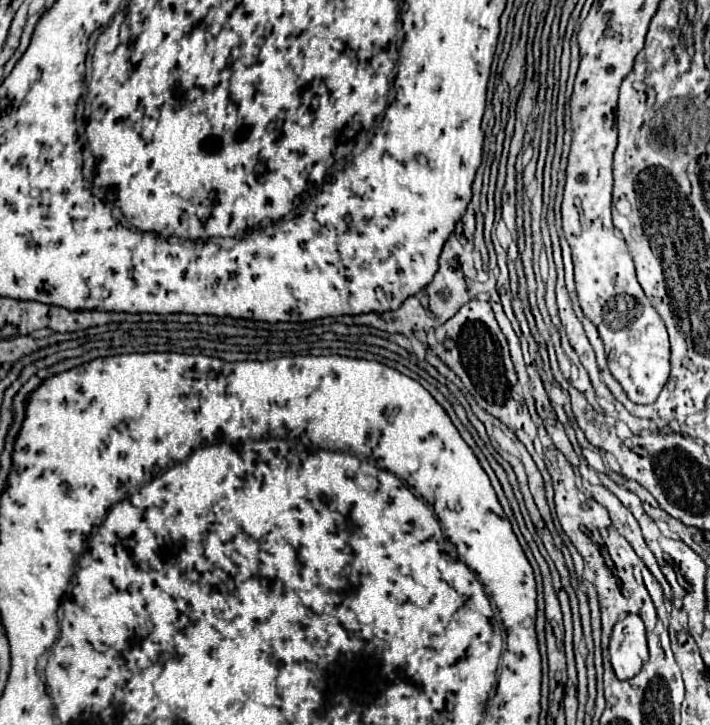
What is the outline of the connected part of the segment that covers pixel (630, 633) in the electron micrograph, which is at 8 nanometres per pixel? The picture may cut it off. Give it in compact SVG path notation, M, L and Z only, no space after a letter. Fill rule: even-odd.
M629 614L615 624L609 642L609 656L613 672L619 680L629 680L641 670L643 660L647 660L649 652L645 626L639 616Z

